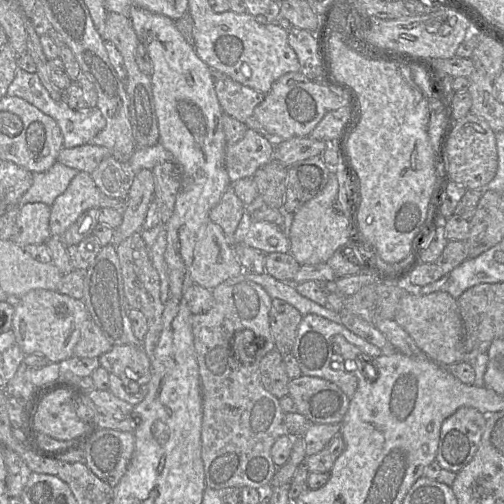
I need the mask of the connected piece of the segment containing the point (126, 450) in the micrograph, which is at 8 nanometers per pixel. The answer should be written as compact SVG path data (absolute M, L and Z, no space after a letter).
M97 429L90 434L81 449L85 452L87 467L114 488L128 469L134 447L133 432Z

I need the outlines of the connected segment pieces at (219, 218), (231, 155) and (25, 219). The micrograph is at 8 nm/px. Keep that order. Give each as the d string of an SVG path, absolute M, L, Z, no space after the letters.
M231 186L226 189L220 202L210 211L210 221L221 227L229 238L234 234L245 212L245 206L235 195Z
M248 128L242 139L227 143L225 168L231 183L251 178L263 165L273 159L275 141L267 134Z
M41 202L22 206L10 241L23 248L30 244L45 243L51 237L50 212L51 206Z

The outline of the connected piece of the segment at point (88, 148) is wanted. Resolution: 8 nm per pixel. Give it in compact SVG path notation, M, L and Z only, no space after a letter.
M84 144L73 148L62 148L57 162L79 172L91 174L109 155L111 155L111 151L106 147Z

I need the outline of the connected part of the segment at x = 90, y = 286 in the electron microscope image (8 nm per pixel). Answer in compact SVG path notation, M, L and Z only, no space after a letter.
M112 244L103 246L86 270L77 269L64 274L56 291L75 299L81 299L90 314L90 318L111 345L132 344L142 347L142 342L133 333L131 321L128 317L130 307L124 295L123 279L116 247Z

